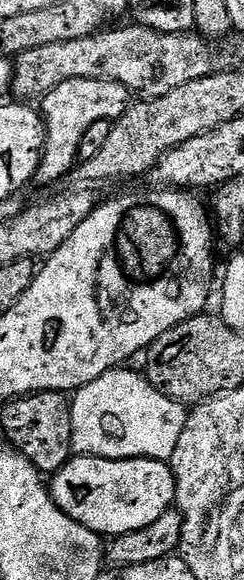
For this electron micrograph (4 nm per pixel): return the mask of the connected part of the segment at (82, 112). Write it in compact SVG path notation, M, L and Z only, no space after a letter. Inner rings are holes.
M73 78L69 82L61 82L61 86L48 92L41 100L45 139L43 157L34 169L34 179L36 176L41 183L51 184L54 180L61 179L71 167L72 171L80 159L79 147L82 146L87 131L102 120L107 120L106 122L119 120L121 114L125 114L125 110L130 108L132 103L133 94L125 86L97 78Z

